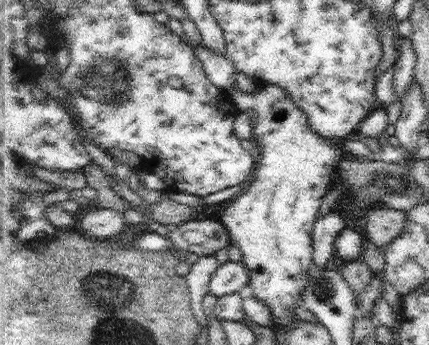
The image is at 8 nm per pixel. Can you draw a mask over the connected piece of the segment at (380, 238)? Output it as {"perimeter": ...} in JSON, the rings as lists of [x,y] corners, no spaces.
{"perimeter":[[[375,207],[367,212],[367,233],[371,240],[385,249],[406,229],[409,213],[391,207]]]}

